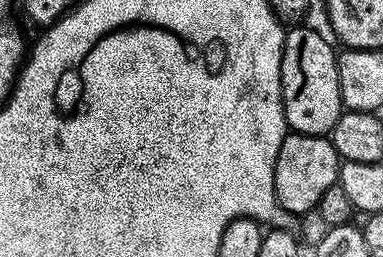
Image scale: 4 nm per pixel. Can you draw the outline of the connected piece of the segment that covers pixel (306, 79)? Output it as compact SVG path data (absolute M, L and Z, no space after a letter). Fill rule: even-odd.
M293 25L284 32L281 49L281 100L285 106L285 125L290 132L298 135L324 135L332 132L333 126L343 113L339 69L337 68L338 52L317 31L305 25Z

